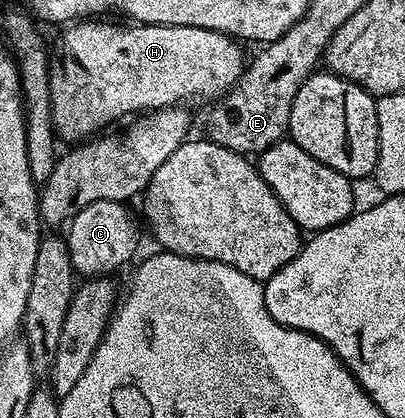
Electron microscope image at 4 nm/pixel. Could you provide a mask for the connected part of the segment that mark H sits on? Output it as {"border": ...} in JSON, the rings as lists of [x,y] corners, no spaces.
{"border":[[[84,18],[79,22],[72,22],[63,29],[64,32],[56,40],[56,45],[51,45],[49,59],[49,92],[50,106],[52,107],[52,124],[55,128],[55,135],[61,141],[72,140],[80,142],[85,138],[95,137],[103,133],[107,124],[112,124],[115,120],[120,120],[123,116],[131,117],[133,114],[144,114],[149,110],[157,108],[175,108],[177,106],[193,106],[200,104],[203,100],[207,102],[219,101],[234,87],[243,75],[246,67],[246,56],[239,43],[225,32],[215,32],[206,30],[198,26],[174,26],[173,24],[137,24],[135,22],[123,22],[124,24],[103,24],[100,18]]]}

